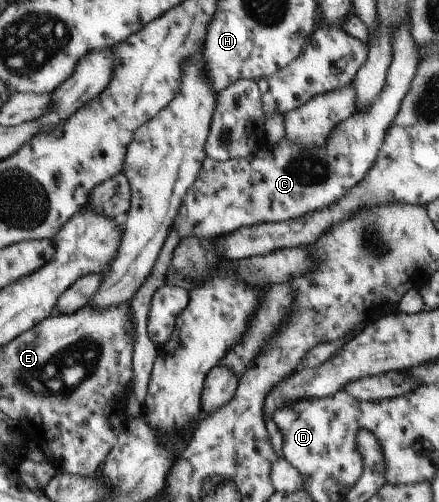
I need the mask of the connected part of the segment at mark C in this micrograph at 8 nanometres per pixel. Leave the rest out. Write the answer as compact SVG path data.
M407 20L396 26L392 48L386 84L380 95L366 110L355 111L335 126L324 146L303 148L289 144L283 137L274 145L264 142L249 158L215 162L205 156L173 220L172 227L178 237L215 239L240 227L295 219L343 197L343 193L349 191L373 165L385 132L415 75L418 59Z

